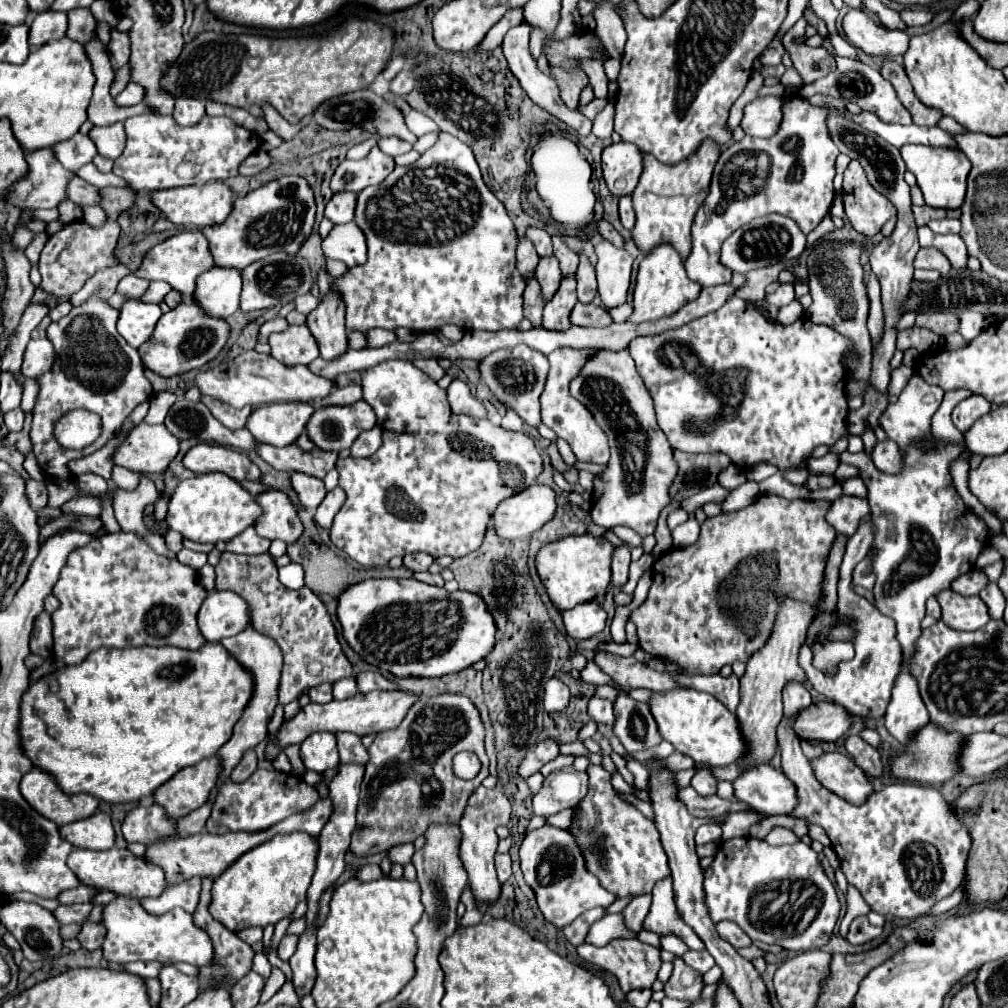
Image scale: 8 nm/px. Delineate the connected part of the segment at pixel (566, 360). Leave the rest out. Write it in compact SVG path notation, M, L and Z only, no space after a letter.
M563 347L563 349L555 349L549 355L549 363L551 369L547 373L547 381L545 381L545 389L541 393L541 419L543 423L553 429L557 433L557 437L565 439L575 457L579 461L589 461L589 463L597 463L597 465L605 465L609 461L609 445L607 445L607 437L603 433L603 429L595 423L593 415L587 411L587 407L583 407L583 403L579 403L577 399L571 397L569 393L569 381L579 373L583 361L587 361L587 353L595 353L595 349L571 349L571 347Z

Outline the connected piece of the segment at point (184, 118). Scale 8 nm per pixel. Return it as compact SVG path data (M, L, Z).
M179 97L175 101L175 111L173 111L173 119L177 121L177 125L183 125L183 127L191 127L191 125L197 125L205 115L205 103L199 101L199 99L185 99L185 97Z

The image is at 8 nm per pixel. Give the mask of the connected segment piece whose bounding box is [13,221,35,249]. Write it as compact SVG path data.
M19 221L19 225L15 227L15 233L13 233L13 241L15 241L15 245L17 245L17 247L25 249L25 247L31 243L33 235L35 235L35 233L31 233L29 229L25 229L25 227L21 225L21 221Z

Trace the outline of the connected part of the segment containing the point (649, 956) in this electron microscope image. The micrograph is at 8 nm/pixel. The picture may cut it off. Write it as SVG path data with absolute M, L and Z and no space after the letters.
M613 939L609 941L605 947L595 947L589 943L583 943L577 947L577 955L609 973L613 973L623 989L623 993L629 993L633 989L641 989L641 987L651 987L653 981L657 979L657 971L661 967L661 959L659 959L659 949L641 943L639 939Z

